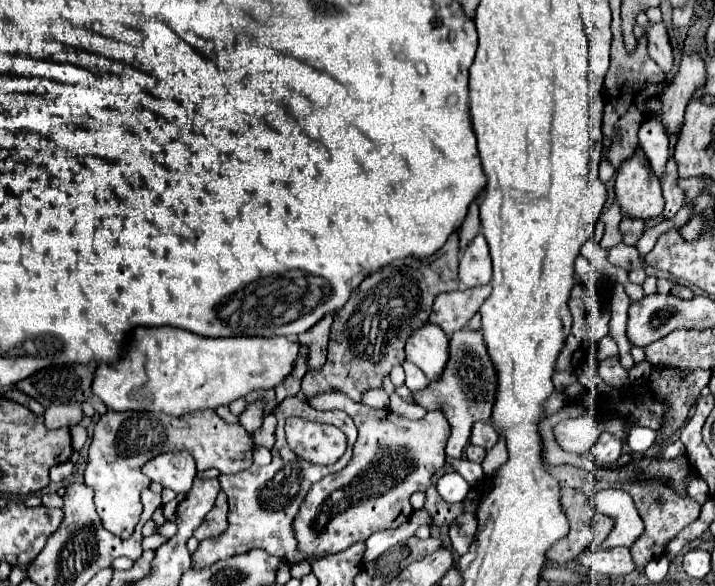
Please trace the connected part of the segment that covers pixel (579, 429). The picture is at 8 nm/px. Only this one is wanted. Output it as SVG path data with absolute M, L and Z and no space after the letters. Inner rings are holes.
M590 416L566 418L554 426L554 436L562 450L586 454L600 436L600 424Z

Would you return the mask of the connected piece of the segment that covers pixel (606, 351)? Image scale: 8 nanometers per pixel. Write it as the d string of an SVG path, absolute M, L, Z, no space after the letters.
M604 336L604 338L598 342L598 356L614 356L614 354L618 354L616 342L612 340L612 336Z

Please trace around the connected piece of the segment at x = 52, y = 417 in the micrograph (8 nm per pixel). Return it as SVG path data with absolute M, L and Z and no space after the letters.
M70 402L70 404L54 404L48 406L44 412L46 418L46 428L62 428L62 426L76 426L82 420L82 410L80 404Z

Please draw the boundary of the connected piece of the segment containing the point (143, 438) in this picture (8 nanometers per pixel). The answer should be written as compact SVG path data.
M108 410L94 426L84 482L96 490L96 510L104 526L126 540L132 536L142 514L140 494L150 484L150 480L140 472L144 462L164 452L186 450L194 456L198 470L216 468L222 474L236 474L252 466L252 446L254 442L246 432L242 432L242 426L224 422L214 410L202 410L180 418L158 412Z

